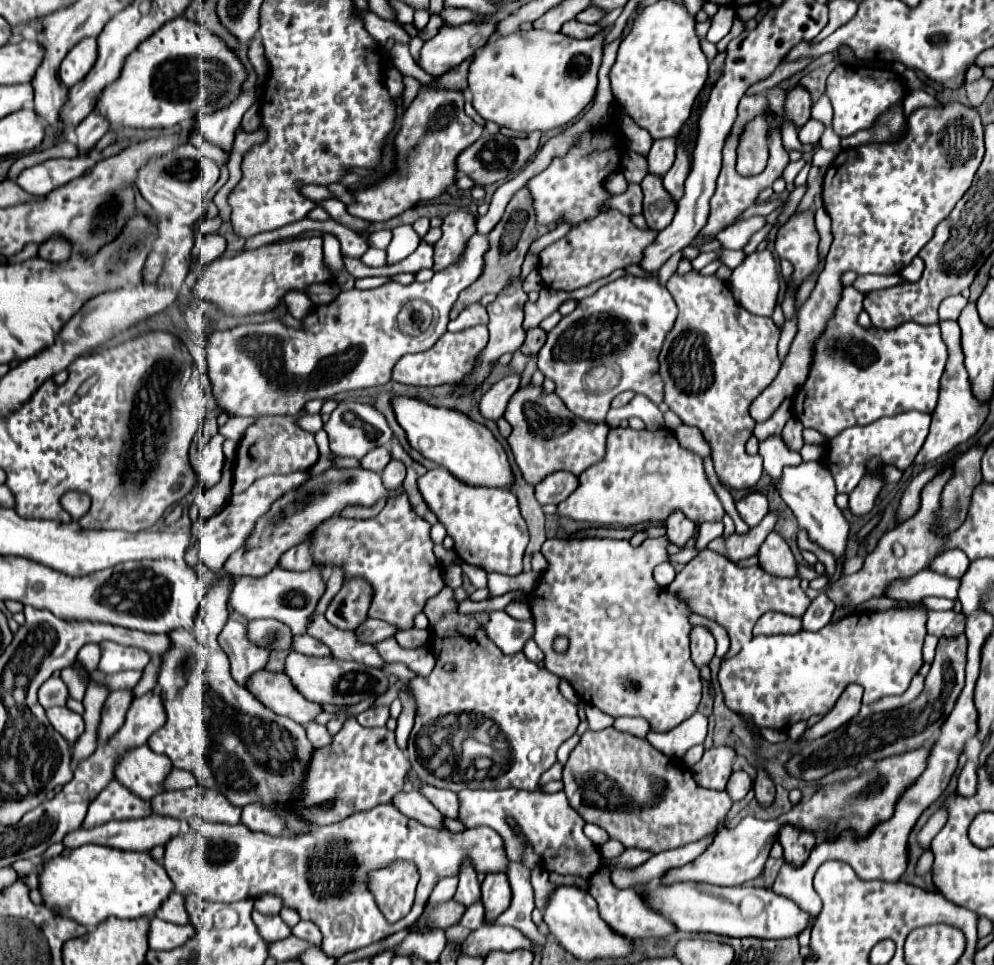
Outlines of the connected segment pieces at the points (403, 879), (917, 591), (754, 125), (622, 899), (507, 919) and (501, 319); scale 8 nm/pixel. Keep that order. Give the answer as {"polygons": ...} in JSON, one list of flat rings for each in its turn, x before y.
{"polygons":[[[395,860,391,866,369,874,371,892,389,922,397,922,411,910,417,880,415,864,403,860]],[[925,570,911,576,907,582,893,582,893,590,889,592,891,598,905,601,920,601,925,596,957,599,959,580,941,576,937,572]],[[765,118,753,120,741,134,737,148,737,172,741,176,755,176,765,170,767,164,767,128]],[[603,868,603,870,599,870,599,872,595,872,595,874,591,876,591,880,589,880,589,892,591,892,591,896,597,900,597,904,599,904,599,914,601,914,601,918,603,918,615,932,619,932,619,934,623,934,623,936,627,936,627,938,631,938,631,940,637,940,637,938,639,938,639,940,643,940,643,938,665,938,665,936,677,932,677,928,675,928,669,920,661,918,659,912,653,912,653,910,637,896,637,892,635,892,633,888,629,888,629,890,619,890,619,888,615,888,613,882,611,882,611,878,609,878,609,868]],[[513,864,509,866,511,870,507,872,511,888,513,888,513,900,511,906,497,918,495,924,509,924,519,928,531,942,535,948,543,948,545,944,545,934,539,932,539,926,531,920,531,912,535,908,533,904,533,888,531,888,531,870,529,868,521,868,521,864]],[[515,278,515,282,509,284,509,286,497,296,497,300,487,306,487,312,489,312,489,334,491,334,489,344,487,344,487,346,483,348,483,352,477,356,477,362,475,362,471,374,465,376,465,378,457,384,457,388,451,392,453,398,463,398,463,396,471,394,475,388,479,388,479,386,489,378,493,366,497,364,497,360,499,360,503,354,515,354,515,352,521,348,521,344,523,344,523,340,525,340,525,330,523,330,523,304,525,304,525,302,527,302,527,294,523,292,519,278]]]}

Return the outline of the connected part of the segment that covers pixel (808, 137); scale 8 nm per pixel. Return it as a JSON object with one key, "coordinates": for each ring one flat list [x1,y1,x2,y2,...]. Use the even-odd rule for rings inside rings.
{"coordinates":[[811,118,811,120,799,130,799,140,801,140,803,144,815,144,815,142,819,142,819,138,821,138,823,132,825,132,825,124]]}

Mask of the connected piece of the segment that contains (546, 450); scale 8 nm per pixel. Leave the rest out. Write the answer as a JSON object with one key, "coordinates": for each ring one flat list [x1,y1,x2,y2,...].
{"coordinates":[[531,384,527,388,519,388,517,394,509,400,505,420,513,426,507,442,513,450,515,462,519,464,523,478,533,486,559,470,579,476,591,464,597,464,605,454,605,438,609,426,587,424,581,418,575,418,559,400,559,396,545,394,543,388,535,388]]}

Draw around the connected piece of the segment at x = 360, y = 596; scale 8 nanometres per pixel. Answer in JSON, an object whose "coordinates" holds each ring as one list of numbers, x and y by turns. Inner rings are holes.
{"coordinates":[[349,580,329,604,325,618,341,630,353,630,367,618,371,604,371,588,363,580]]}

